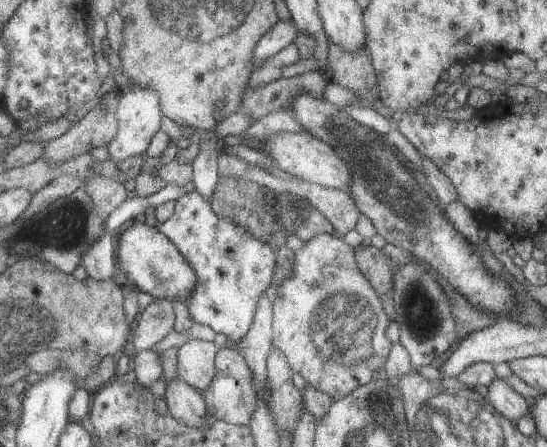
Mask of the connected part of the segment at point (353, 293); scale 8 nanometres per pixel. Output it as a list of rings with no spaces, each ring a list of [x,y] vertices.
[[[319,233],[313,235],[307,242],[304,242],[302,246],[294,252],[292,258],[292,273],[291,276],[282,283],[274,287],[271,291],[271,308],[272,308],[272,348],[280,350],[288,362],[289,368],[292,373],[298,373],[302,379],[306,381],[308,385],[314,387],[314,389],[320,390],[327,396],[330,396],[332,400],[339,400],[350,392],[353,392],[357,387],[367,384],[371,379],[375,371],[382,369],[386,356],[391,347],[391,343],[386,338],[386,326],[390,320],[384,310],[382,309],[382,302],[379,300],[377,293],[372,289],[372,286],[366,281],[366,278],[360,273],[358,269],[355,253],[343,239],[341,235],[334,233]]]

